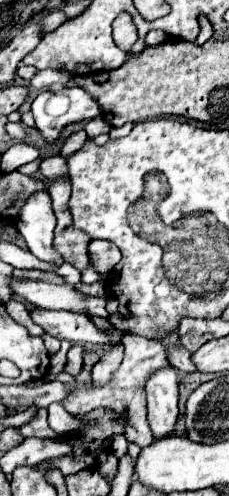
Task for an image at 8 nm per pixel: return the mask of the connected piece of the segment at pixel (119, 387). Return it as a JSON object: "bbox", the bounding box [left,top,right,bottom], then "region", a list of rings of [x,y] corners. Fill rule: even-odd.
{"bbox":[62,334,170,446],"region":[[[131,334],[124,335],[123,344],[124,357],[112,382],[106,386],[98,386],[98,388],[90,388],[88,384],[84,386],[72,384],[72,392],[68,394],[66,400],[62,400],[62,406],[70,414],[88,414],[96,408],[114,410],[116,418],[126,426],[126,438],[130,442],[136,442],[138,446],[146,446],[146,444],[152,444],[154,436],[146,422],[146,406],[144,406],[144,394],[142,394],[140,384],[144,382],[144,376],[149,376],[154,370],[167,366],[170,356],[163,344]]]}

